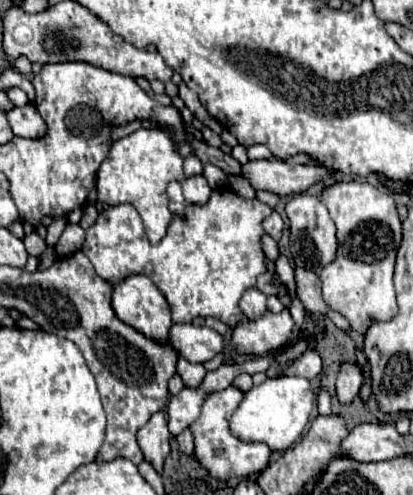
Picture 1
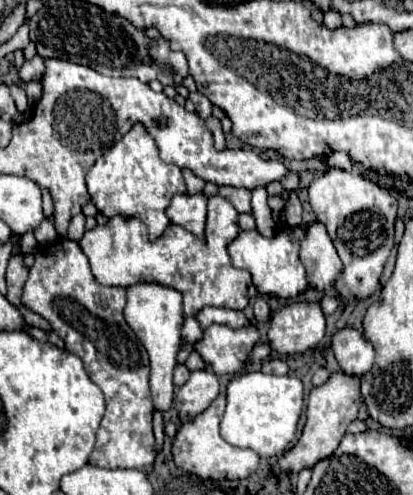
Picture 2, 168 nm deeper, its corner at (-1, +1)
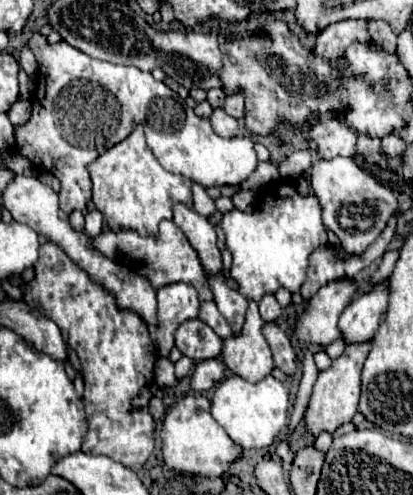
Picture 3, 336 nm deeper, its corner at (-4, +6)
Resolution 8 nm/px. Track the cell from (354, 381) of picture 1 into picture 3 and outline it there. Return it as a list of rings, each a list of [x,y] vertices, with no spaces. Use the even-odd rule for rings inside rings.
[[[382,281],[372,289],[372,293],[360,295],[354,303],[350,303],[344,309],[338,321],[338,329],[342,329],[342,339],[348,345],[374,341],[386,305],[388,305],[388,281]]]

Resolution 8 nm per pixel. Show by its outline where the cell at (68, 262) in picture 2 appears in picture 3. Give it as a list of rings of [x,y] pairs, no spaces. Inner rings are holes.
[[[52,241],[40,245],[36,275],[24,285],[24,301],[52,319],[80,357],[86,381],[86,419],[90,423],[82,451],[88,455],[106,455],[132,471],[140,471],[154,451],[156,425],[148,405],[134,407],[134,399],[152,383],[158,355],[138,313],[120,309],[114,295],[92,281],[92,277]]]

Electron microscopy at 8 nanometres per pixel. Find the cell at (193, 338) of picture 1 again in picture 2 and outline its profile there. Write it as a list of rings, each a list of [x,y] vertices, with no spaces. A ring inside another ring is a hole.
[[[215,324],[205,330],[201,342],[195,344],[195,350],[215,374],[237,374],[245,368],[257,342],[259,332],[251,324],[239,330]]]

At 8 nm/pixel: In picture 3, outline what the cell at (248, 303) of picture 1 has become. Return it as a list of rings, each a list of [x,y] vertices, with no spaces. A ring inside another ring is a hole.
[[[264,295],[258,305],[260,305],[260,315],[262,315],[264,321],[274,321],[282,313],[282,309],[280,309],[280,305],[278,305],[274,295]]]

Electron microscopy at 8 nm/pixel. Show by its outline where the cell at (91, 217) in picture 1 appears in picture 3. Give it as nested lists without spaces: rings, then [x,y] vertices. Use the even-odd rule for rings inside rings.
[[[90,211],[86,215],[86,235],[96,237],[102,231],[102,213],[100,211]]]

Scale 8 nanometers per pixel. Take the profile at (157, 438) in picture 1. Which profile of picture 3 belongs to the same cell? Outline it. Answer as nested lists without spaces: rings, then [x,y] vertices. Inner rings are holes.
[[[172,283],[156,289],[158,299],[158,325],[146,325],[160,357],[170,355],[174,347],[174,333],[180,323],[198,315],[200,299],[192,285]]]

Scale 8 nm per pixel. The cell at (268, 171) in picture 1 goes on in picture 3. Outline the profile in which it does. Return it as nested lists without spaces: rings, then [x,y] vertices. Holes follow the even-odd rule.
[[[40,33],[30,37],[28,47],[36,55],[40,75],[36,103],[34,95],[30,99],[32,117],[26,125],[16,127],[14,149],[36,167],[40,165],[58,177],[64,213],[70,215],[76,209],[86,209],[92,197],[88,163],[96,161],[110,145],[126,139],[138,123],[146,125],[146,141],[160,165],[202,187],[240,185],[258,167],[252,139],[218,137],[210,127],[210,119],[198,117],[178,93],[156,81],[150,73],[92,59],[64,41],[48,45]],[[118,129],[122,129],[122,139],[118,139]]]

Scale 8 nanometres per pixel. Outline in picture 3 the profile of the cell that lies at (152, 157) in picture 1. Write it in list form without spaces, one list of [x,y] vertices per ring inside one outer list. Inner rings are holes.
[[[136,125],[124,141],[92,161],[88,171],[94,183],[92,201],[114,231],[136,229],[140,235],[156,235],[158,223],[162,219],[172,219],[174,203],[192,203],[192,181],[166,171],[156,161],[152,149],[146,145],[142,125]]]

